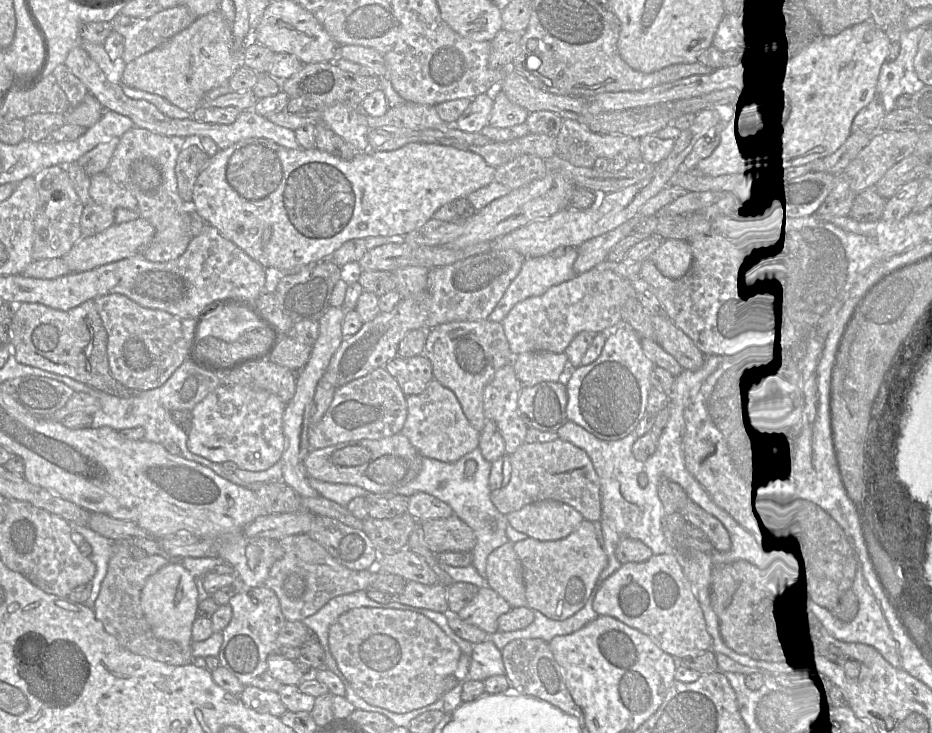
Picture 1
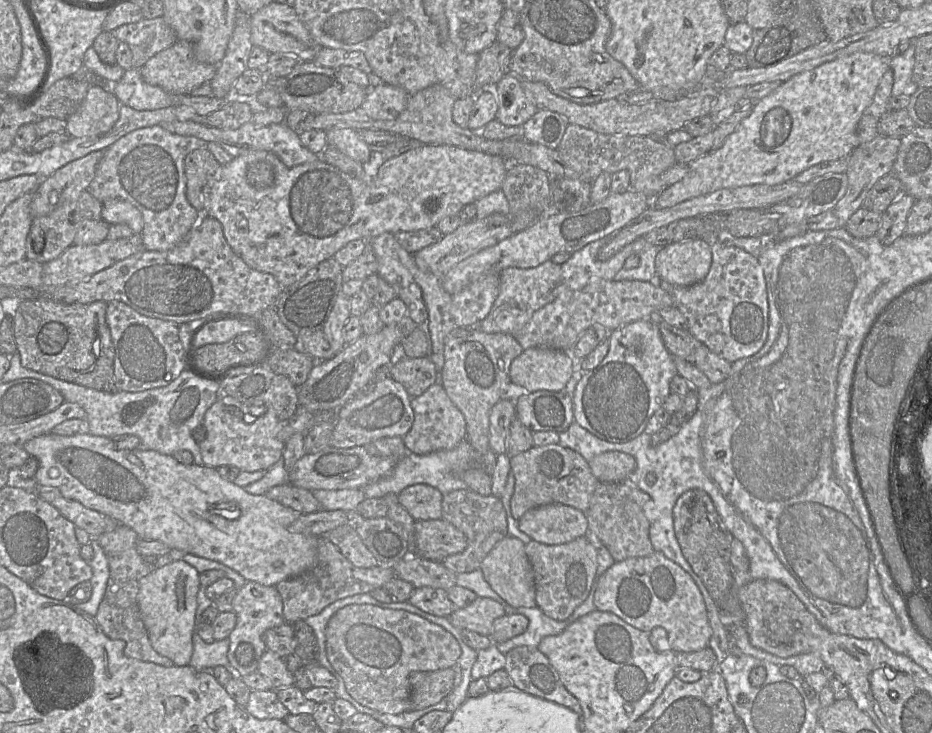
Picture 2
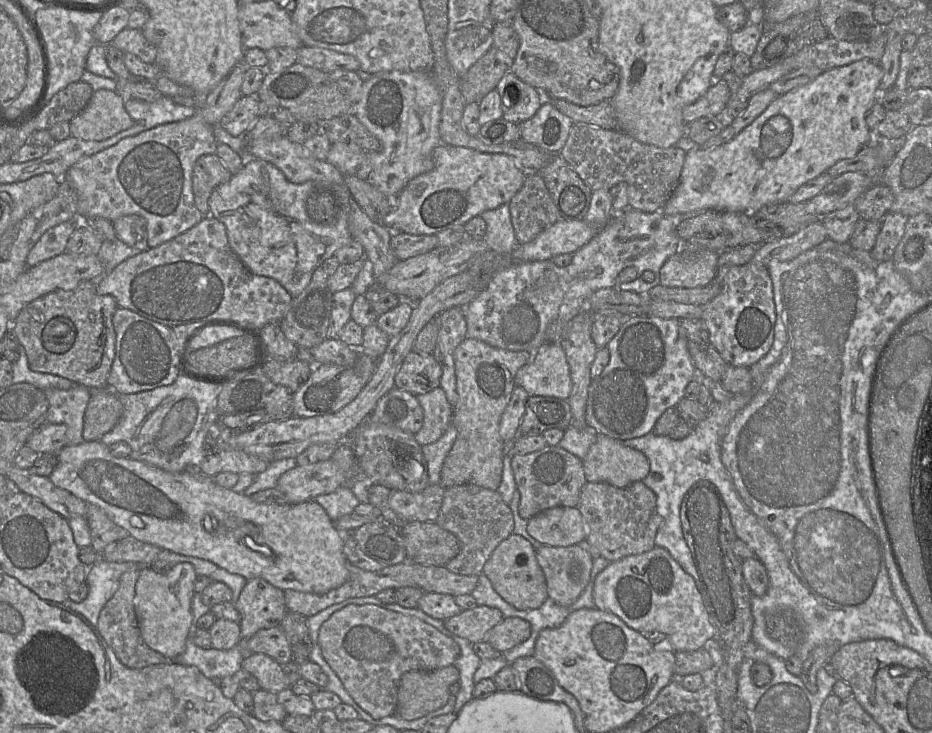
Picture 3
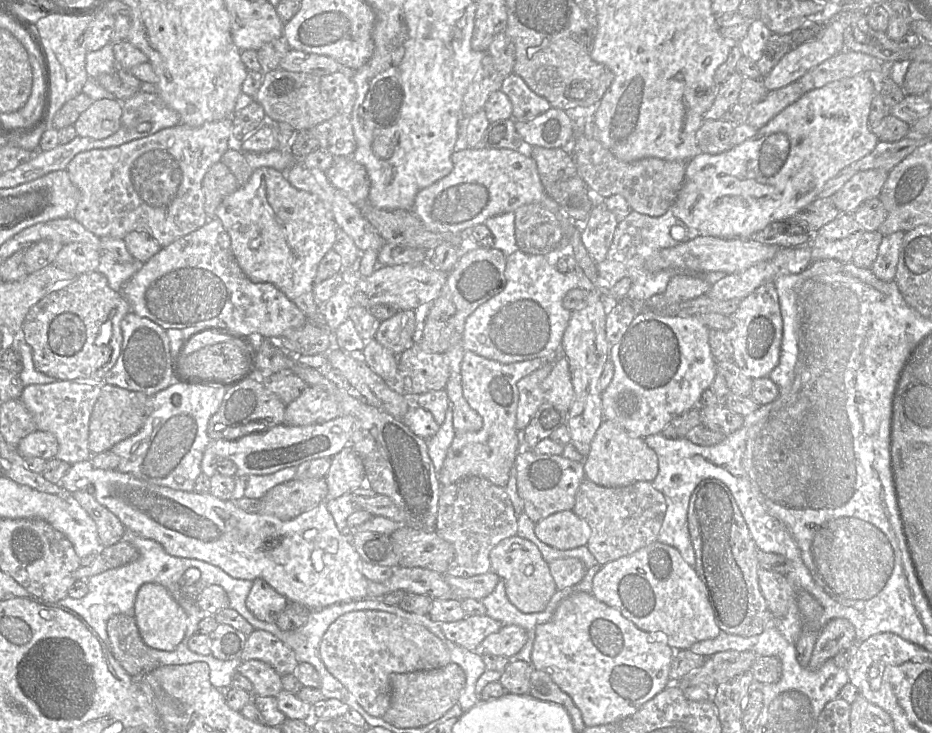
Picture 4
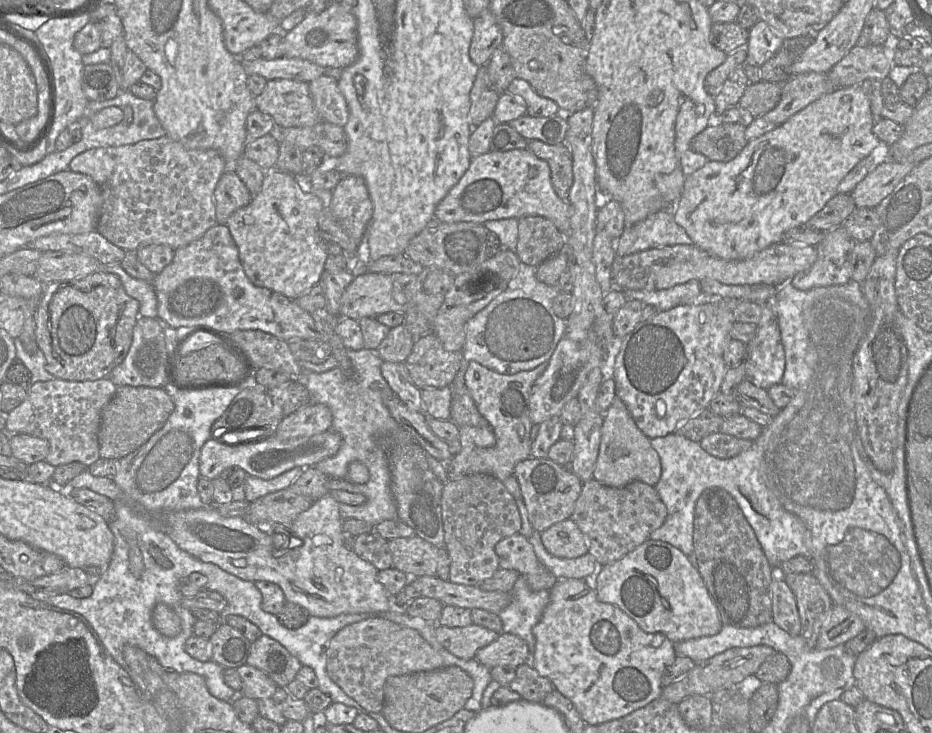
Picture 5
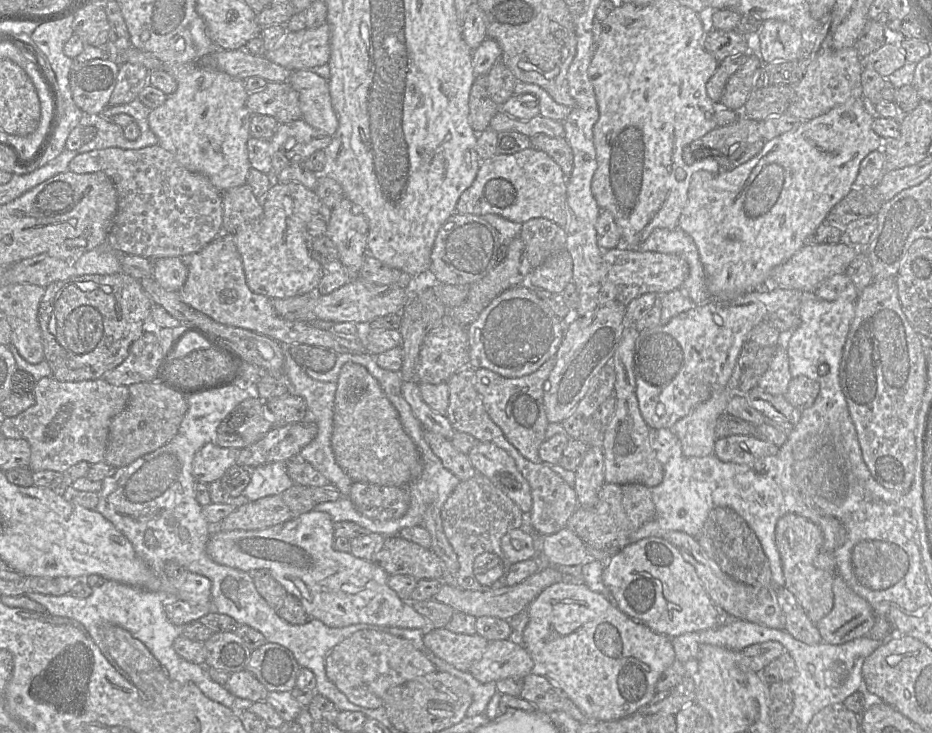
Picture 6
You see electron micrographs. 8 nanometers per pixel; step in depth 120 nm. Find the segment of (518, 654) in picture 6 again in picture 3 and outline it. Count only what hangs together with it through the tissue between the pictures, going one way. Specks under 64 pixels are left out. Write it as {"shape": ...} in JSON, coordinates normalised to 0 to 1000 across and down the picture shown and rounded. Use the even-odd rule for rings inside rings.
{"shape":[[[542,842],[530,854],[521,874],[535,891],[555,881],[568,870],[570,853],[567,847],[557,842]]]}

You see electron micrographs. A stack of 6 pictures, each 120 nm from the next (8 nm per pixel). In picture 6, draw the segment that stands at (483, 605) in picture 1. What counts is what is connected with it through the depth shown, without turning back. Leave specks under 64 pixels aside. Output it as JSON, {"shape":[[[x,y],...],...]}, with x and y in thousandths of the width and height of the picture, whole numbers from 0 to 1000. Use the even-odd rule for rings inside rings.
{"shape":[[[480,857],[456,859],[454,877],[469,896],[494,915],[502,915],[525,880],[525,874],[512,864],[491,865]]]}

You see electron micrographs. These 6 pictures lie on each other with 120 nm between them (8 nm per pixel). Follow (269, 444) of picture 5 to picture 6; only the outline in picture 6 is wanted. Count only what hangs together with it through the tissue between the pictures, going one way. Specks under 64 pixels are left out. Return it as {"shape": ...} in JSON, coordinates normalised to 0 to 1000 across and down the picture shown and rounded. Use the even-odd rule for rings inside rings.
{"shape":[[[224,603],[209,621],[207,648],[210,658],[225,660],[236,656],[244,640],[253,634],[259,613],[239,611]]]}

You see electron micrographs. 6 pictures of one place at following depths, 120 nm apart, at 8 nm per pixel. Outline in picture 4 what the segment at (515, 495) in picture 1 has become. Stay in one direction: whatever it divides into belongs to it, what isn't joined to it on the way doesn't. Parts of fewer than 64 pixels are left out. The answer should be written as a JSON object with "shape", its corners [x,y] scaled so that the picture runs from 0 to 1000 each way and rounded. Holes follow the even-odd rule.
{"shape":[[[565,613],[556,617],[552,641],[562,700],[573,714],[594,700],[614,696],[621,663],[629,652],[626,630],[612,628],[604,621],[574,619]]]}

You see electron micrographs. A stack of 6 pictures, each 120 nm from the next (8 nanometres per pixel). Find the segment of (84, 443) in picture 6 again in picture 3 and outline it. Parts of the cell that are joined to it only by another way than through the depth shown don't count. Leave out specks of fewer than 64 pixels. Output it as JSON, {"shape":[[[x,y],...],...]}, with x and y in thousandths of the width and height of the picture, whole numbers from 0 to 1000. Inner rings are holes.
{"shape":[[[88,527],[65,532],[46,532],[53,550],[49,578],[70,578],[72,581],[71,607],[84,607],[89,600],[90,565],[98,543],[98,532]]]}

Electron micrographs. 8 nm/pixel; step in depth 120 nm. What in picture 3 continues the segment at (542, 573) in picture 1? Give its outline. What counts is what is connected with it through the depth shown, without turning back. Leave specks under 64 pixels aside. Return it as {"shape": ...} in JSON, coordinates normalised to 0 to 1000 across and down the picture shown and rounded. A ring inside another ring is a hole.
{"shape":[[[623,744],[575,749],[576,767],[583,779],[588,816],[604,828],[613,827],[629,802],[637,754]]]}

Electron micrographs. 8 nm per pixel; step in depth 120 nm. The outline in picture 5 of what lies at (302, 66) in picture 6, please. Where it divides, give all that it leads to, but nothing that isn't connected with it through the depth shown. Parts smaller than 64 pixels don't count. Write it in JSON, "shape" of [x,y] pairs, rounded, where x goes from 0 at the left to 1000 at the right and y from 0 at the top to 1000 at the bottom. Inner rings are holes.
{"shape":[[[365,1],[344,18],[328,16],[326,27],[308,45],[304,45],[304,75],[333,83],[347,93],[371,93],[385,76],[383,30],[376,14]]]}

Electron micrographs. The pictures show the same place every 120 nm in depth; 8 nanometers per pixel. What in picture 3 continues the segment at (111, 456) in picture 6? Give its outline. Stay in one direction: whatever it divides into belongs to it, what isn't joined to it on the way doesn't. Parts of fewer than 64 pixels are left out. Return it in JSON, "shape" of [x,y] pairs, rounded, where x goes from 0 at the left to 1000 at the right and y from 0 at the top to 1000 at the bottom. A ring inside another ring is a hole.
{"shape":[[[98,532],[98,543],[90,565],[89,600],[107,602],[131,570],[132,553],[121,532]]]}

